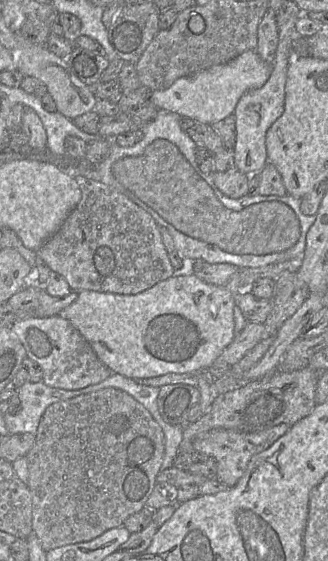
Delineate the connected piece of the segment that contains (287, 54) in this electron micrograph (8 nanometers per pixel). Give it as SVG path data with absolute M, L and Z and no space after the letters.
M289 20L278 28L278 46L272 64L272 72L267 82L258 89L245 93L235 110L236 141L233 147L235 167L240 172L252 175L259 173L267 164L266 133L271 125L283 114L285 83L290 62L293 60L291 42L295 34L295 20Z

